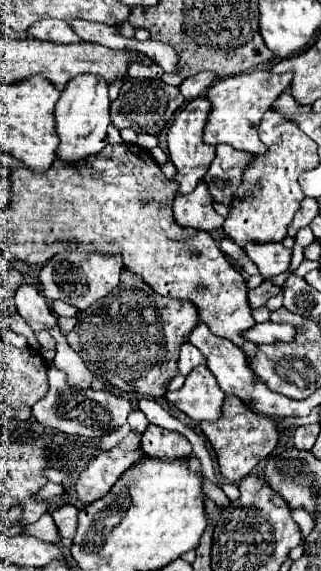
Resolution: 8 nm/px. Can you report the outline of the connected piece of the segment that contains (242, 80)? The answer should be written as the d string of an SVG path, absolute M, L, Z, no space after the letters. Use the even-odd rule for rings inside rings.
M254 70L248 74L228 76L222 80L216 80L206 90L206 100L210 102L212 110L208 114L206 126L204 126L204 142L206 144L230 144L236 150L250 152L250 154L262 154L266 152L266 146L258 138L258 124L264 112L272 106L272 102L290 88L292 74L272 74L268 70Z

